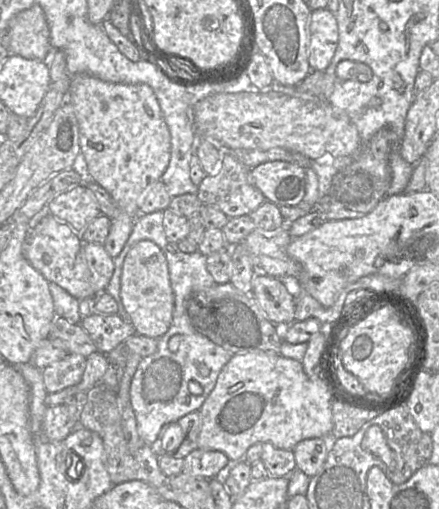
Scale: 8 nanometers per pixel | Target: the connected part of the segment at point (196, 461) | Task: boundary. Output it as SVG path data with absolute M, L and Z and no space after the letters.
M196 448L184 458L182 472L210 480L215 478L228 463L229 459L223 452Z

